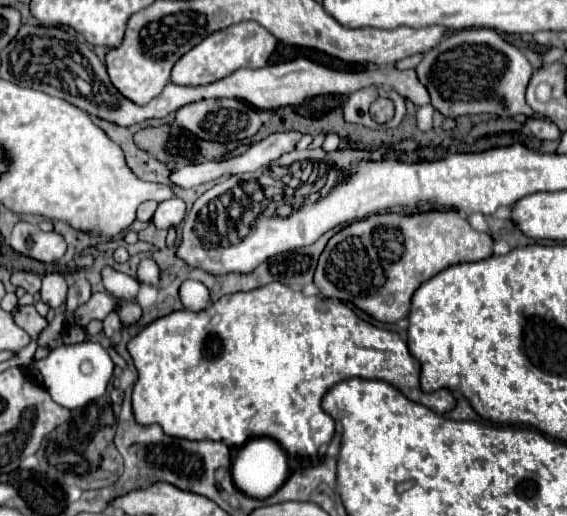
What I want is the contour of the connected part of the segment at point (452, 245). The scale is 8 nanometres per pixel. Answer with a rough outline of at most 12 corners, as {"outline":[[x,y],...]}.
{"outline":[[455,209],[377,213],[329,239],[313,283],[377,321],[491,257]]}

